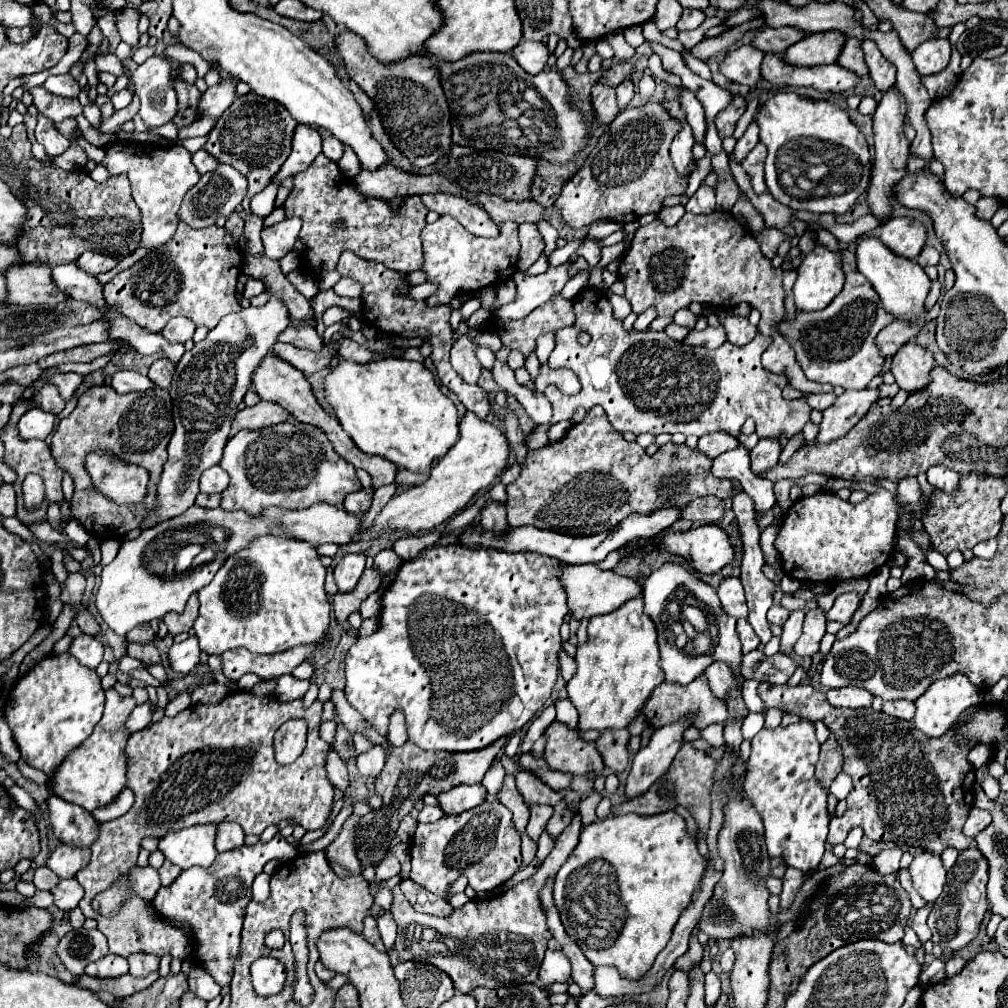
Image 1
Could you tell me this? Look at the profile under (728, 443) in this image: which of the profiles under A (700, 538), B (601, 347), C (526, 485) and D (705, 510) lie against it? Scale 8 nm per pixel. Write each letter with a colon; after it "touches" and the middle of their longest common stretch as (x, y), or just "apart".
A: apart
B: touches (719, 430)
C: touches (703, 453)
D: apart

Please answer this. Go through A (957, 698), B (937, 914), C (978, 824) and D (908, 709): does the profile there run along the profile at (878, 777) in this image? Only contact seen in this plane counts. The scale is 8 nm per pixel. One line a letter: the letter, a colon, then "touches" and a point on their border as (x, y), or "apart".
A: touches (928, 735)
B: touches (966, 847)
C: touches (963, 826)
D: touches (895, 717)

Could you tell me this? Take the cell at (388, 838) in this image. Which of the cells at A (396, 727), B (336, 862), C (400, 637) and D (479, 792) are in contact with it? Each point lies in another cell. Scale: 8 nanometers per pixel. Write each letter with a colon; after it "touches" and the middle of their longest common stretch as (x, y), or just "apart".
A: touches (396, 746)
B: touches (355, 853)
C: touches (457, 751)
D: touches (459, 785)

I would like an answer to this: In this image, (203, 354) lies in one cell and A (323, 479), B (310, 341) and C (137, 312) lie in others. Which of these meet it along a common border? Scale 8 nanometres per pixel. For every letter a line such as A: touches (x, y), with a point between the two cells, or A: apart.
A: touches (223, 450)
B: touches (282, 333)
C: touches (225, 316)

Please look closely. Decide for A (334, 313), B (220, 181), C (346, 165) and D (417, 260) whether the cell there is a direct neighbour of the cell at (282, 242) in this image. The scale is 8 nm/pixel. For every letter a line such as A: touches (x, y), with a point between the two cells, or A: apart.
A: apart
B: apart
C: apart
D: touches (301, 224)

